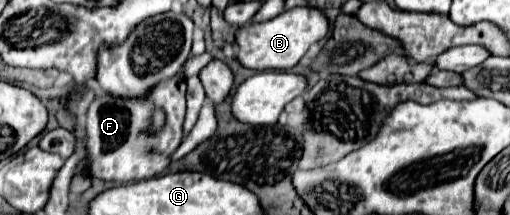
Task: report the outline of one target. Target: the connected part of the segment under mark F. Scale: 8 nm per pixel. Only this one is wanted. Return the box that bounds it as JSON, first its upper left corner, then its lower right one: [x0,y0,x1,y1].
[87,76,185,184]

